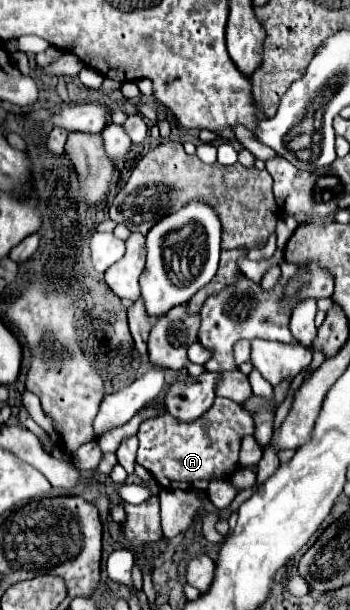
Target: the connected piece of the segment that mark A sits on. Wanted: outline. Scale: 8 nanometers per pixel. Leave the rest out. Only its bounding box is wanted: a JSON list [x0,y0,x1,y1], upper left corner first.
[138,397,254,491]

